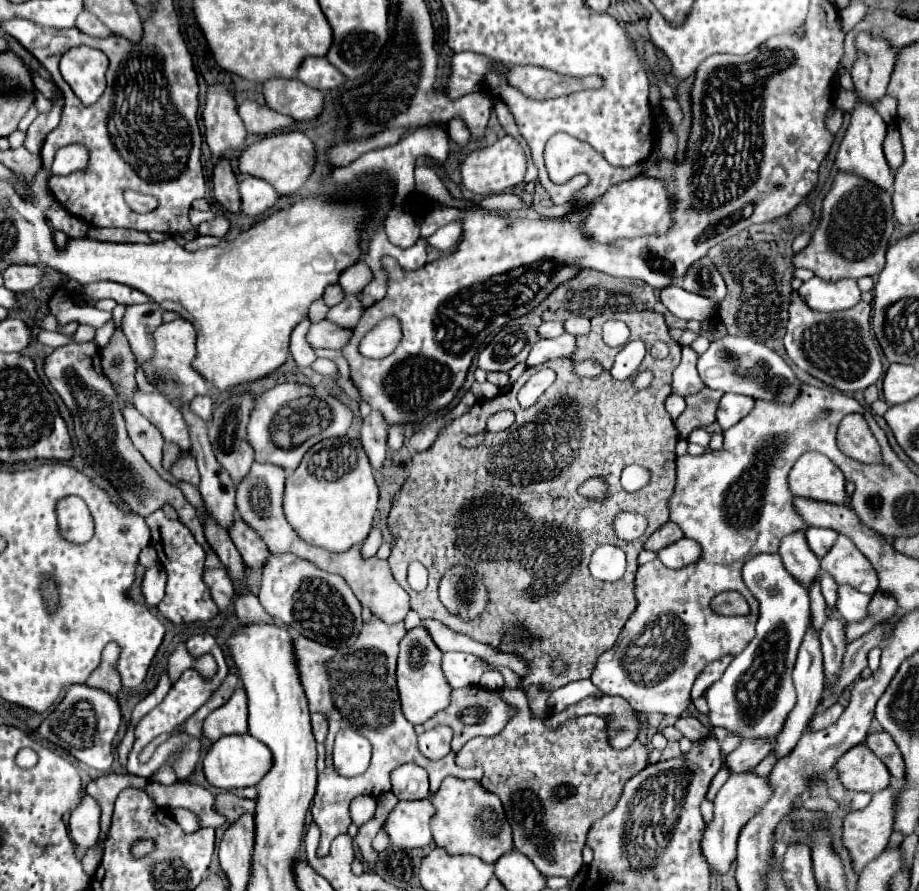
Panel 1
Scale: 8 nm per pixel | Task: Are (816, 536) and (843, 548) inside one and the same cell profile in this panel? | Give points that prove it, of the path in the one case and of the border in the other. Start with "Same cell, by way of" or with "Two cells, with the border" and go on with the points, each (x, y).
Two cells, with the border (820, 560), (822, 559), (822, 557), (825, 557), (830, 552), (830, 549), (834, 546), (834, 543), (836, 542), (836, 539), (838, 538), (839, 534)

